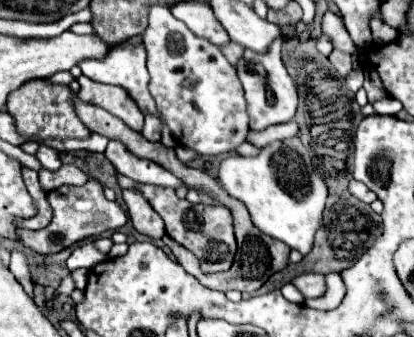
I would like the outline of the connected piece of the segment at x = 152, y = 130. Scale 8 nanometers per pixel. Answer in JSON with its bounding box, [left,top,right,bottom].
[142,112,162,140]

